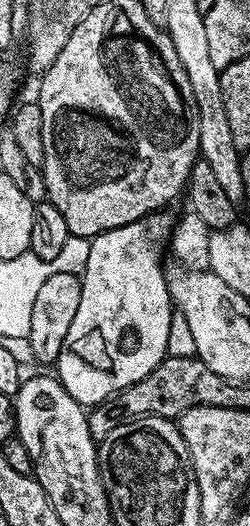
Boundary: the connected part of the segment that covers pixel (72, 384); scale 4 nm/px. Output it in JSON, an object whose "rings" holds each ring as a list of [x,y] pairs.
{"rings":[[[167,209],[157,210],[122,228],[107,230],[90,241],[90,257],[80,278],[82,300],[78,300],[78,312],[70,323],[70,332],[62,344],[62,352],[54,363],[55,377],[74,396],[80,406],[101,406],[120,391],[138,384],[167,355],[167,341],[171,318],[174,315],[172,297],[168,291],[165,263],[160,263],[160,245],[172,237],[174,218]]]}

